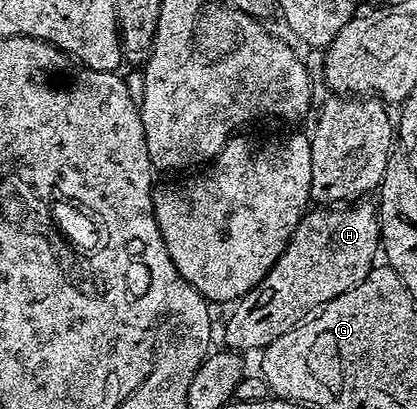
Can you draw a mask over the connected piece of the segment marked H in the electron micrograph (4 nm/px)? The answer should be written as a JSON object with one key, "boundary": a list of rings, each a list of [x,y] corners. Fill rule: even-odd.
{"boundary":[[[359,200],[354,204],[344,205],[344,210],[339,208],[325,208],[329,210],[308,209],[306,214],[292,232],[287,246],[280,254],[280,258],[269,268],[267,275],[260,280],[259,285],[252,288],[246,295],[234,303],[235,311],[227,322],[227,331],[223,338],[226,349],[236,352],[243,350],[262,351],[273,340],[285,336],[294,326],[299,325],[308,316],[314,315],[316,311],[332,302],[341,292],[353,288],[363,277],[373,269],[373,263],[377,258],[377,251],[381,246],[379,236],[379,219],[374,205],[371,206]]]}

